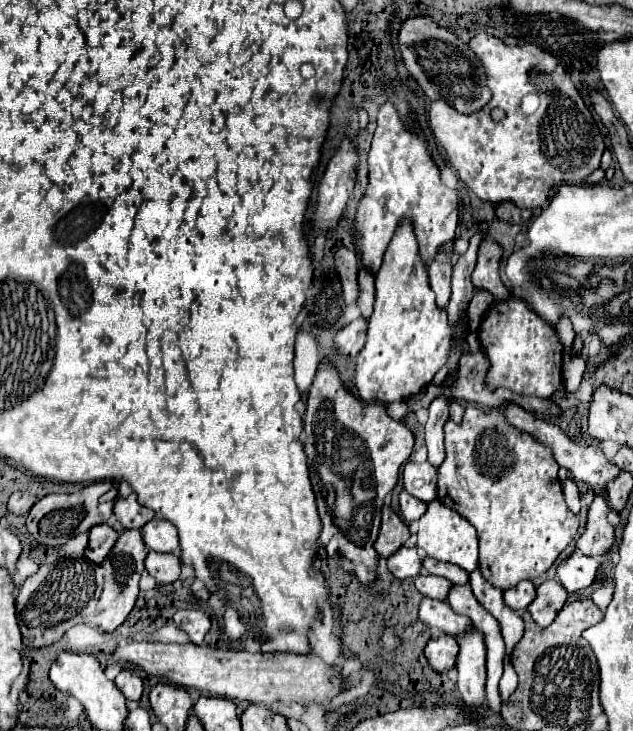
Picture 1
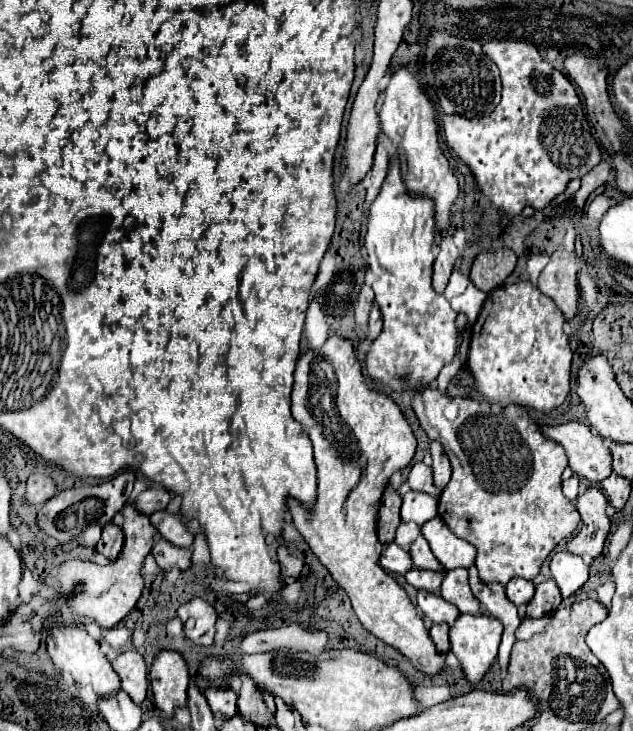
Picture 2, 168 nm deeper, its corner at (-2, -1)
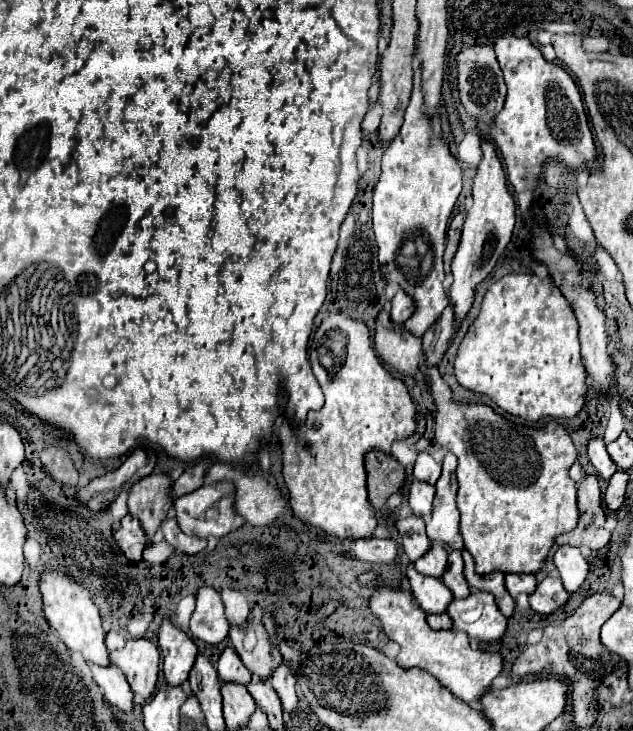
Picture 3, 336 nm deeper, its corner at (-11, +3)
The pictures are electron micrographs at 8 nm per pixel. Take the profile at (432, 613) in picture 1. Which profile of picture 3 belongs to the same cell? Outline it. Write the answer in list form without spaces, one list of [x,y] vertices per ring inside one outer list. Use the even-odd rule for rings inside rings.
[[[406,562],[404,578],[410,584],[414,602],[426,612],[426,614],[440,614],[446,610],[448,602],[452,600],[452,592],[444,586],[440,578],[424,576],[412,568],[412,562]]]

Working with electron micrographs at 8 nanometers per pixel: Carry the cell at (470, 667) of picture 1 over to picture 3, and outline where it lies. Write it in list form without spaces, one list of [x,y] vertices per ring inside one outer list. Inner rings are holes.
[[[472,590],[462,600],[452,600],[446,608],[456,630],[468,634],[472,642],[496,642],[506,630],[506,618],[500,614],[492,594]]]

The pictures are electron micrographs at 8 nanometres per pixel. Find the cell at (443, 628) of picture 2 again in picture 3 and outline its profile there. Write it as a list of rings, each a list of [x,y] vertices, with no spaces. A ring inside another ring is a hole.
[[[446,612],[442,614],[428,614],[426,616],[426,622],[434,628],[434,630],[450,630],[452,628],[452,620]]]

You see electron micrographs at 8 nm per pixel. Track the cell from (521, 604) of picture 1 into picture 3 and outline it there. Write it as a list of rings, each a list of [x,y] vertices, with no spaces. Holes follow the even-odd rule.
[[[506,574],[504,584],[506,584],[506,590],[510,592],[510,596],[518,596],[520,592],[530,594],[530,590],[536,590],[534,574]]]

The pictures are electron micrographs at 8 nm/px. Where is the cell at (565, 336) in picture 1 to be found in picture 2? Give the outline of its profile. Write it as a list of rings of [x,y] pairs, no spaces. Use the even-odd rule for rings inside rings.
[[[575,232],[563,240],[563,246],[553,252],[549,264],[543,268],[537,286],[547,294],[557,308],[563,312],[563,318],[569,322],[577,314],[577,266],[573,260],[575,250]]]

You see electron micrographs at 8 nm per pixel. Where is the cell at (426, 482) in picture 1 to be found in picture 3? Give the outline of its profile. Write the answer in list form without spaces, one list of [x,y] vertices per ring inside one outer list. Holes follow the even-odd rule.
[[[420,452],[418,458],[416,458],[416,464],[414,464],[414,472],[412,476],[416,480],[422,480],[422,482],[434,482],[440,478],[440,464],[426,452]],[[426,478],[434,478],[434,480],[426,480]]]

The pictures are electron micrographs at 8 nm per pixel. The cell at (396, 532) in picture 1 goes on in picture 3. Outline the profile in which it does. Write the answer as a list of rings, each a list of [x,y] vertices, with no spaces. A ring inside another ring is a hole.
[[[370,450],[366,454],[366,482],[368,482],[368,500],[376,510],[384,510],[384,504],[390,494],[404,486],[404,468],[392,454],[382,450]]]

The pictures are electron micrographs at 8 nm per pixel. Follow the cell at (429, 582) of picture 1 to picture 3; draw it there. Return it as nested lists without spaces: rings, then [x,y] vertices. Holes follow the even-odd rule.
[[[432,542],[428,552],[424,556],[420,556],[414,562],[414,566],[420,574],[440,578],[440,574],[444,572],[444,566],[446,566],[446,558],[448,558],[448,552],[444,550],[444,546],[440,546],[440,542]]]

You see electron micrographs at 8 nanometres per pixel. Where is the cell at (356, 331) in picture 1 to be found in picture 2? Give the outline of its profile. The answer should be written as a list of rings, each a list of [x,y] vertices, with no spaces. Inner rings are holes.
[[[373,306],[371,308],[371,316],[369,316],[369,322],[367,322],[367,340],[375,340],[381,332],[381,314],[379,314],[379,306]]]

